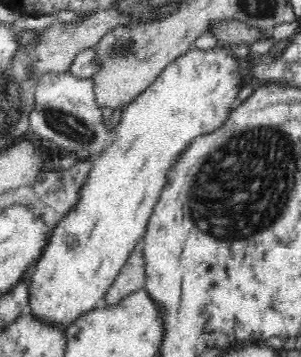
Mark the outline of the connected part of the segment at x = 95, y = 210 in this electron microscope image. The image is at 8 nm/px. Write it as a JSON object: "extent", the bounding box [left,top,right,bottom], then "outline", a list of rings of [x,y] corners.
{"extent":[27,46,242,328],"outline":[[[224,46],[202,50],[192,47],[167,65],[152,85],[124,107],[112,143],[104,152],[92,156],[93,168],[81,188],[80,204],[56,224],[42,260],[38,261],[36,271],[28,276],[27,313],[32,319],[52,328],[67,326],[83,313],[93,310],[98,301],[105,297],[107,289],[128,261],[130,252],[142,242],[152,211],[158,203],[163,185],[166,185],[167,173],[176,158],[196,136],[218,129],[234,109],[232,102],[242,88],[239,77],[235,75],[236,69],[238,62],[231,48]]]}

